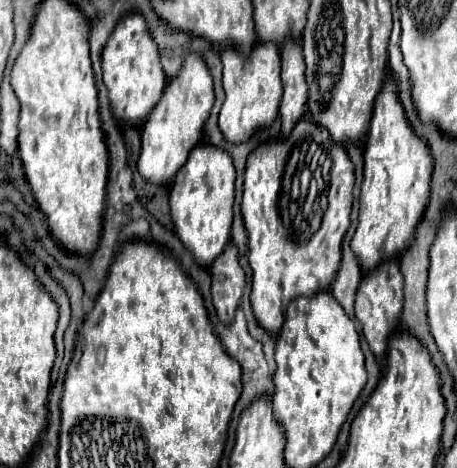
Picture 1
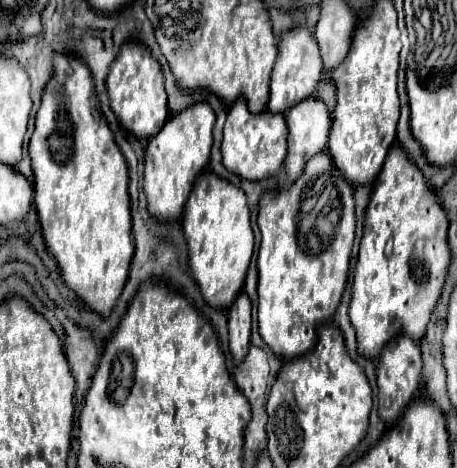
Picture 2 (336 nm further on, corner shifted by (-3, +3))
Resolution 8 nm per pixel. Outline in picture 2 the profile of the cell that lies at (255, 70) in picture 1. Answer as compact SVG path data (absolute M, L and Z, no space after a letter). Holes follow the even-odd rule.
M240 98L236 104L230 108L226 124L224 124L224 140L222 140L222 158L224 166L238 174L240 178L246 180L264 180L270 178L278 172L278 168L284 162L286 156L286 120L282 114L272 114L272 112L262 112L262 114L252 114L246 106L246 102Z

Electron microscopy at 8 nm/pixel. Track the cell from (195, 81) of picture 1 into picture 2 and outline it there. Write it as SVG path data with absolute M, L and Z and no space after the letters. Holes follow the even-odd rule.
M200 102L192 108L172 116L164 124L164 128L150 138L146 146L146 170L144 170L144 194L148 212L160 222L176 220L184 212L184 202L192 192L192 186L204 166L210 160L212 148L212 128L214 128L214 112L210 104Z

